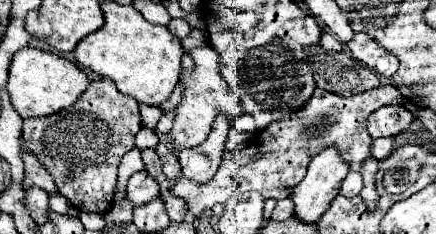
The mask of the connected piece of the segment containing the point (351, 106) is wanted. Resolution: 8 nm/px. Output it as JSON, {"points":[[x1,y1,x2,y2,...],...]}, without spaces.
{"points":[[379,85,371,91,359,93,355,97,339,97,329,91,317,89,307,101,307,105,295,113,295,117,285,117,269,125,265,133,255,133,253,139,247,143,247,147,239,151,225,151,221,165,215,173,215,177,205,183,205,185,195,185,189,179,181,177,177,179,175,187,171,189,173,195,199,195,199,205,201,213,211,209,209,205,215,203,225,203,235,193,245,193,245,191,259,191,265,199,283,199,289,197,293,187,305,177,307,165,323,145,335,143,339,149,345,153,347,151,347,161,351,163,353,171,359,171,363,163,367,161,367,149,363,145,363,133,367,129,367,117,383,107,383,105,397,105,401,103,401,93,395,85]]}

